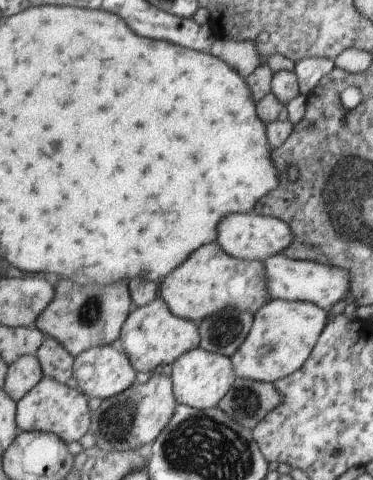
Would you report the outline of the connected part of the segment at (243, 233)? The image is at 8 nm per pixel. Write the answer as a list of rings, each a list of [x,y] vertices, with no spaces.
[[[229,213],[225,225],[221,225],[220,249],[230,257],[248,261],[263,262],[276,254],[281,254],[292,241],[291,227],[280,218],[255,213]]]

